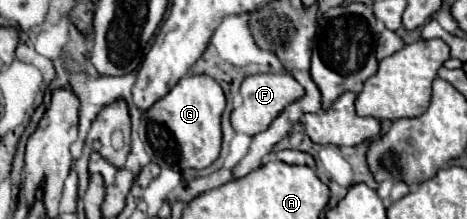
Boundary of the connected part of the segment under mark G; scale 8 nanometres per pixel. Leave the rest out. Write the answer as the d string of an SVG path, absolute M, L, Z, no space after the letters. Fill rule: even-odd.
M186 75L178 85L142 115L140 141L148 155L162 157L176 169L204 169L210 167L222 147L220 119L226 107L224 91L208 75Z

